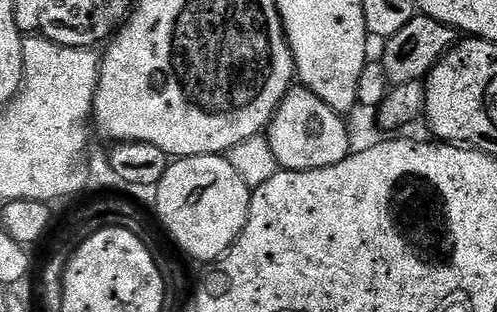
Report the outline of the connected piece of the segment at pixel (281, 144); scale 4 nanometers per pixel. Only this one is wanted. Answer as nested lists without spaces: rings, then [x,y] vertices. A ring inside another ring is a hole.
[[[293,87],[287,92],[286,101],[267,126],[265,136],[277,155],[280,170],[309,171],[333,167],[333,163],[341,163],[349,156],[353,146],[347,129],[349,130],[348,122],[341,114],[327,106],[313,91]]]

